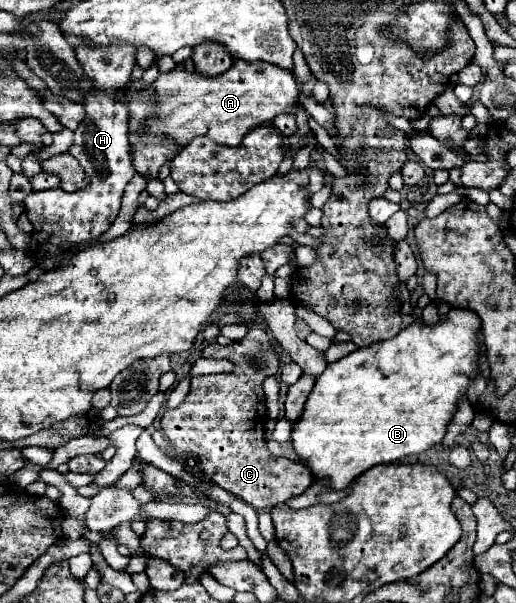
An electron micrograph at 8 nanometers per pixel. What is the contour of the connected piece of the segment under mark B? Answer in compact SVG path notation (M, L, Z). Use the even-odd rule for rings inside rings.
M450 310L448 316L444 320L440 320L436 326L424 326L424 324L410 324L406 330L402 330L398 336L390 338L390 340L382 340L382 342L376 342L368 348L358 348L356 352L348 354L346 358L334 362L334 364L328 364L326 370L320 374L320 378L316 378L316 384L306 400L306 406L304 406L304 412L300 414L300 418L296 420L294 428L292 428L292 444L294 444L294 452L298 454L300 462L304 466L310 468L314 480L328 480L328 486L332 490L344 490L350 486L352 480L356 480L360 474L364 474L366 470L370 470L372 466L376 464L390 464L390 462L396 462L400 458L406 458L406 456L416 456L420 452L426 452L430 450L434 444L438 444L444 434L446 434L446 428L454 416L454 412L458 410L458 398L466 392L468 384L470 384L470 378L476 376L476 368L478 368L478 362L476 362L476 356L478 356L478 328L480 328L480 318L476 316L476 312L472 310Z

